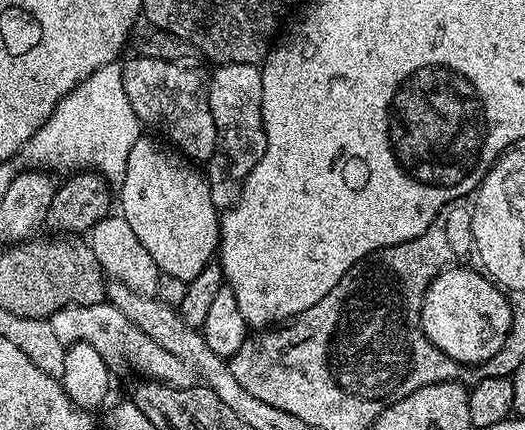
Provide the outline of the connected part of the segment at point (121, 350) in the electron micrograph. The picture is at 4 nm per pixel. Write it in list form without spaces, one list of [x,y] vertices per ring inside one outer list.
[[[96,303],[95,305],[71,305],[59,309],[48,319],[51,329],[55,329],[55,337],[63,344],[90,343],[97,352],[107,361],[118,359],[121,363],[130,363],[137,371],[142,371],[142,376],[153,381],[160,381],[170,387],[192,387],[195,383],[195,376],[179,357],[172,353],[167,353],[163,345],[151,341],[143,329],[138,329],[136,325],[131,325],[119,309],[115,309],[112,303]]]

